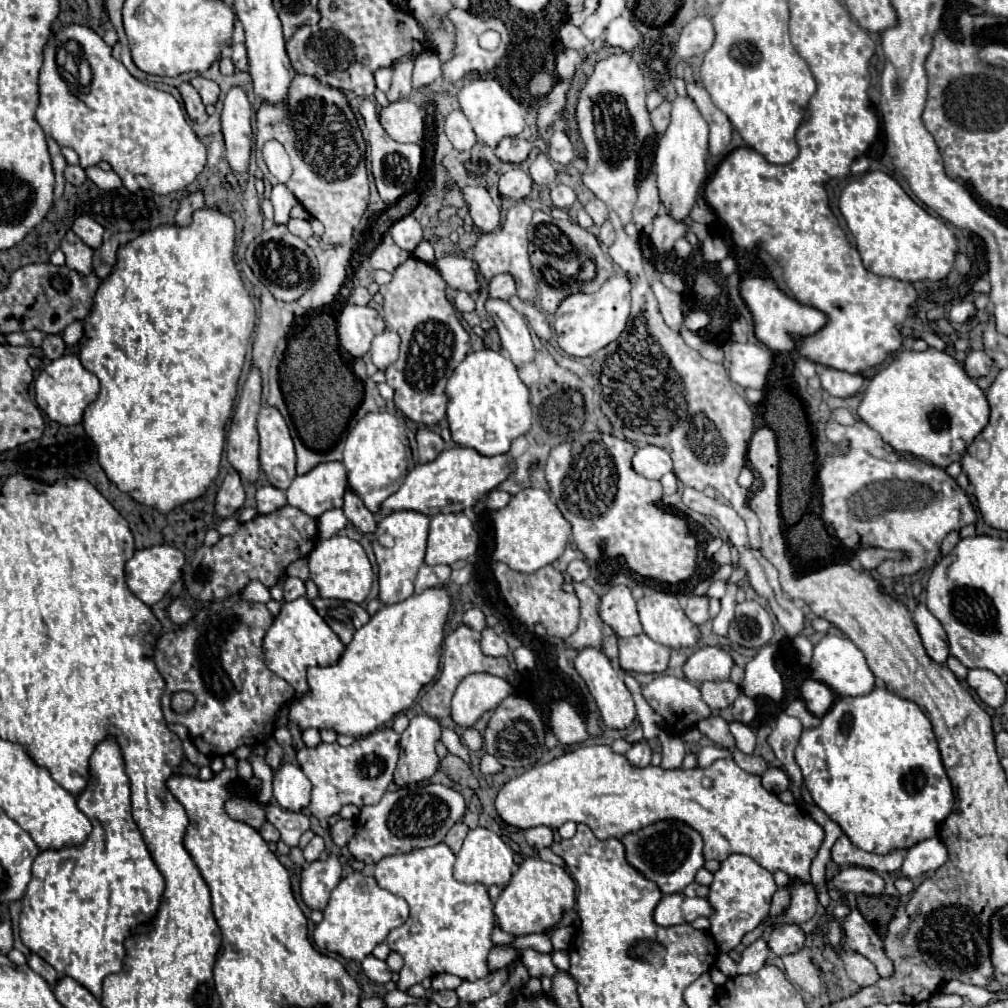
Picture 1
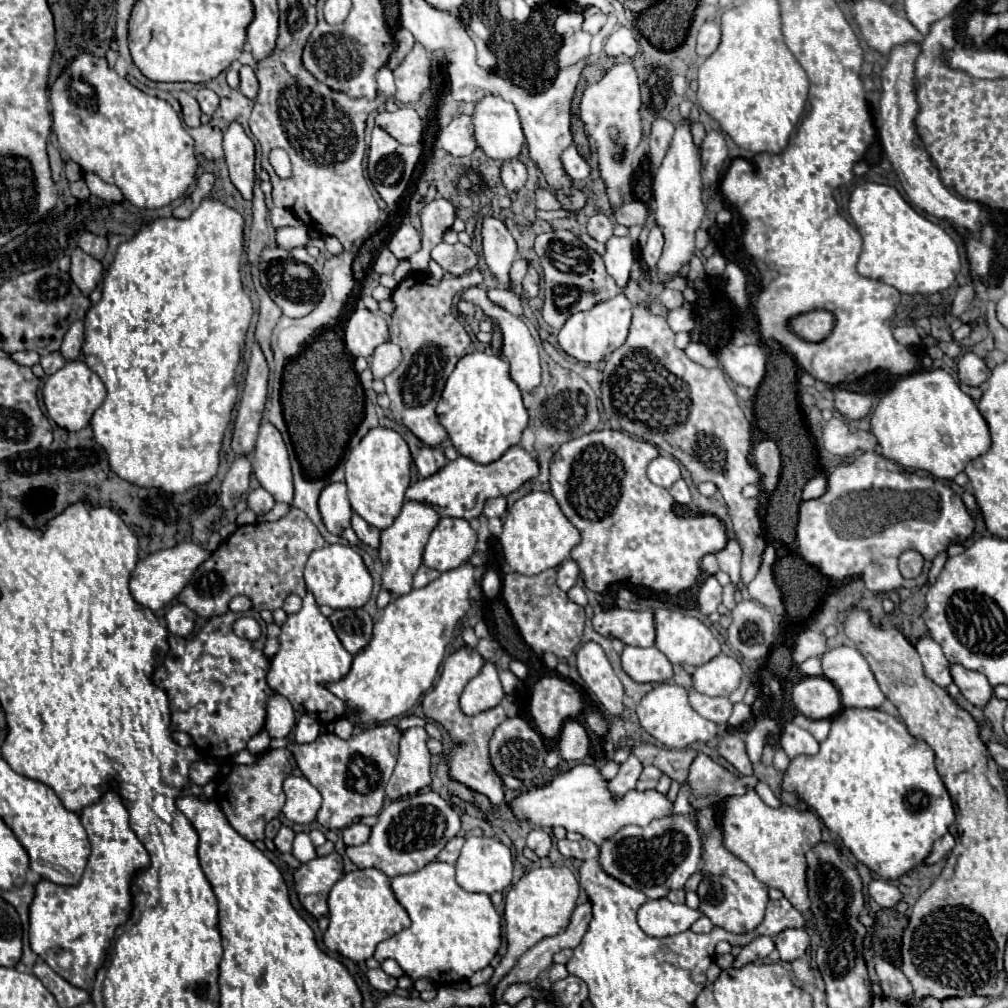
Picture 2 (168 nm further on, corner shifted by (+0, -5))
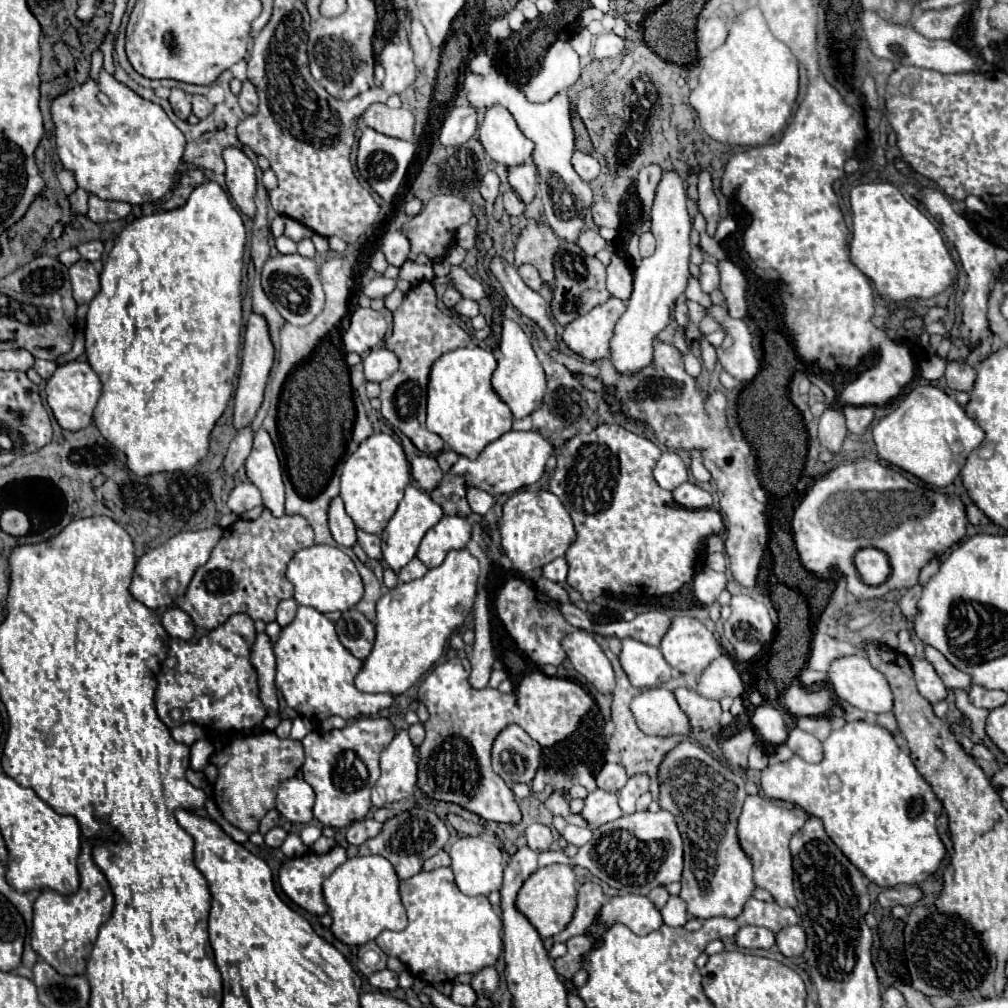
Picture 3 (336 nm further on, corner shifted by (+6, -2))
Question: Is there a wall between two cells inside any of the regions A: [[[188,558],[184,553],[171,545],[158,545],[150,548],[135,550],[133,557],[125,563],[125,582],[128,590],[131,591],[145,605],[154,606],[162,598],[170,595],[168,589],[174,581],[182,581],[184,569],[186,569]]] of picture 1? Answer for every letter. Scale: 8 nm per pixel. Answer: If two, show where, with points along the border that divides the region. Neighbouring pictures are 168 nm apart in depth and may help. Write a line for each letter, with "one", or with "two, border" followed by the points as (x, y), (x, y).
A: one

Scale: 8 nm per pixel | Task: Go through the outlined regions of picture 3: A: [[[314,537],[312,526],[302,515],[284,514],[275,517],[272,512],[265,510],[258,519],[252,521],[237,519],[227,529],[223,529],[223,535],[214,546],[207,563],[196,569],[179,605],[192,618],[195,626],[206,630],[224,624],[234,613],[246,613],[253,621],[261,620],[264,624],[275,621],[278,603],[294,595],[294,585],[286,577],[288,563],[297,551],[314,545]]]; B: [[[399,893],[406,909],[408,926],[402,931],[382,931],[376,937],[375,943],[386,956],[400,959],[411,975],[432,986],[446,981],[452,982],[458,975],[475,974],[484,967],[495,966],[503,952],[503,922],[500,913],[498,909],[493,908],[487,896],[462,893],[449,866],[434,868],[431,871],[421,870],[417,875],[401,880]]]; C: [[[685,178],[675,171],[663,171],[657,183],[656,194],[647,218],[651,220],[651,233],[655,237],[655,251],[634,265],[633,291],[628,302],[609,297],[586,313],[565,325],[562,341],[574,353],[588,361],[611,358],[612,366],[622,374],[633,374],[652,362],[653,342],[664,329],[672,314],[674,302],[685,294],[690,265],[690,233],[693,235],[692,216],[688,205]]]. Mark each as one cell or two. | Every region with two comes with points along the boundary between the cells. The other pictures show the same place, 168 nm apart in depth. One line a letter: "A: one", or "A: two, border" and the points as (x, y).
A: one
B: one
C: two, border (627, 302), (625, 310), (615, 323), (614, 333), (609, 343), (610, 356)

